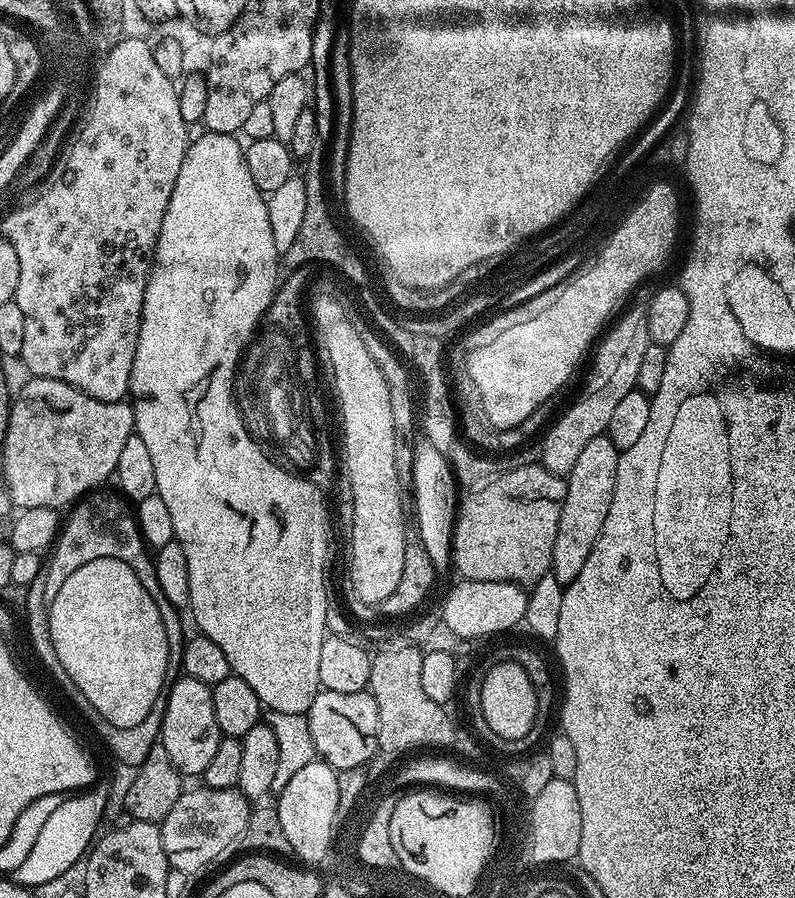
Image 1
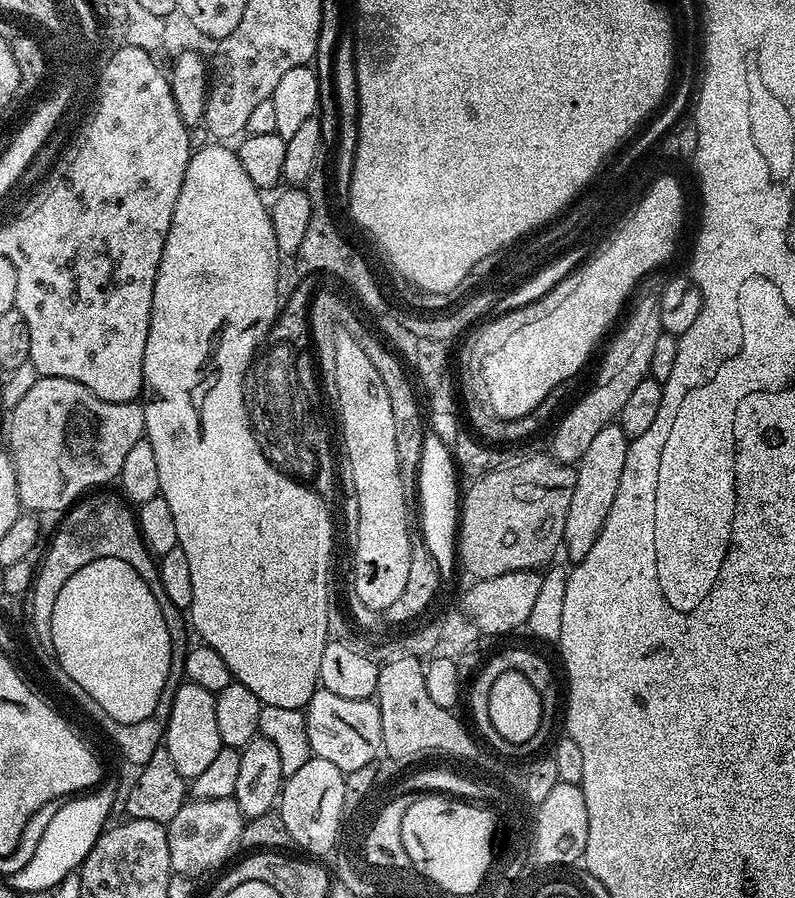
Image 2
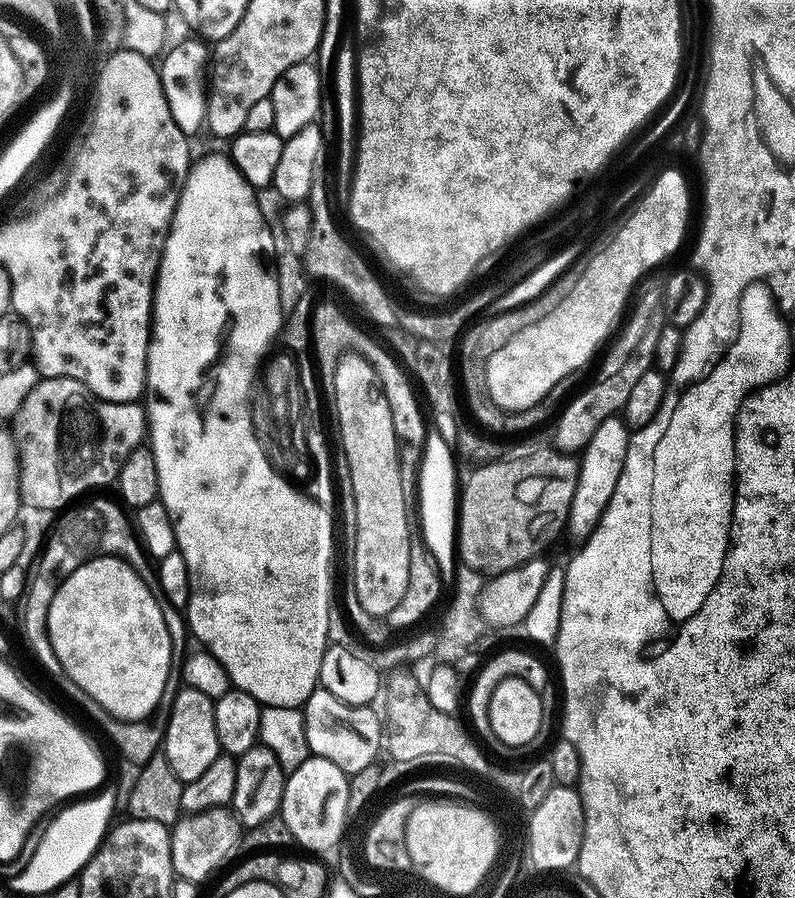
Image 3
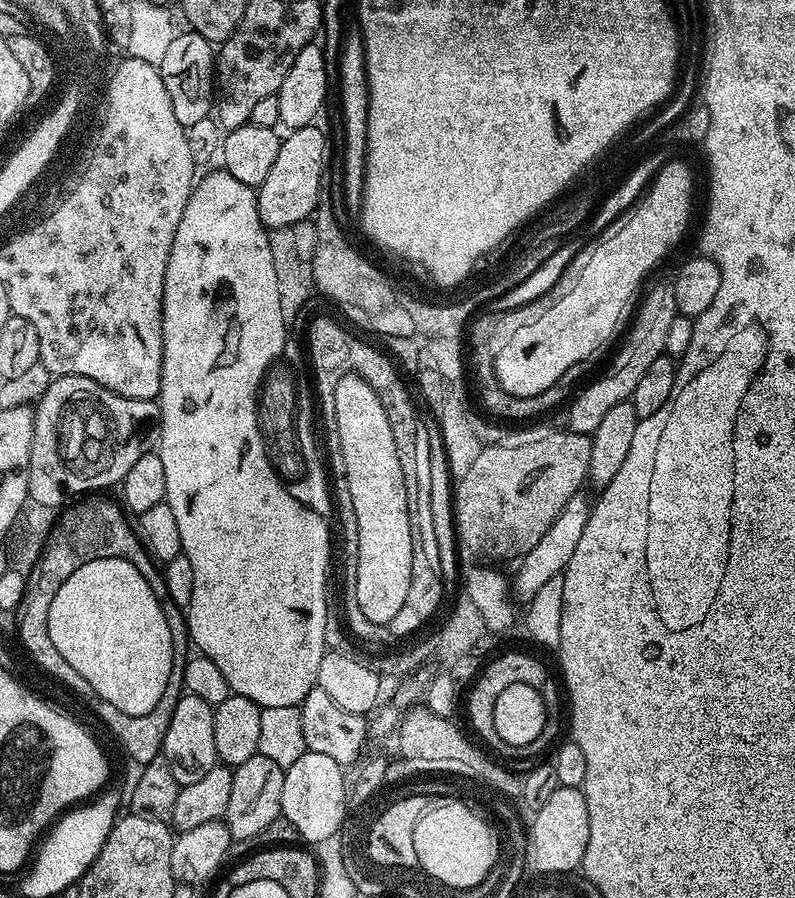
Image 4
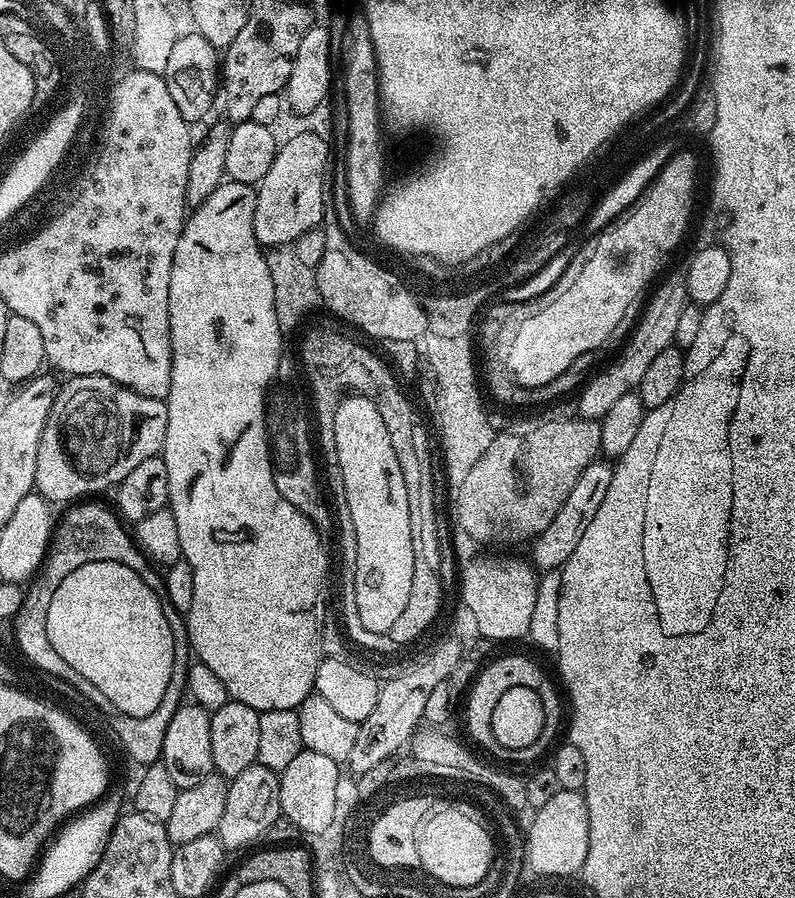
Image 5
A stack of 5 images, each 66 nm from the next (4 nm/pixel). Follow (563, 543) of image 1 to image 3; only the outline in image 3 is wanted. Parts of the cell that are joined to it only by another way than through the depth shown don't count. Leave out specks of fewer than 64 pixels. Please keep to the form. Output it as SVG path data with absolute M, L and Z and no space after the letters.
M619 415L606 418L598 430L594 430L594 438L582 450L580 461L580 477L574 490L574 502L570 506L567 527L579 538L587 536L596 529L596 523L602 518L606 506L610 502L610 494L614 494L614 486L618 486L618 478L622 478L622 466L626 462L628 437L630 428Z

